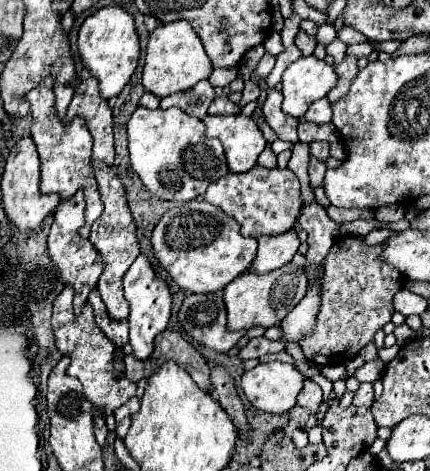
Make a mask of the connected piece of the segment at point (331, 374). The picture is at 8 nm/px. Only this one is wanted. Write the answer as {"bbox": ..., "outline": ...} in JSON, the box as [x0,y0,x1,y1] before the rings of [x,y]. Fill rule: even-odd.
{"bbox":[321,365,348,383],"outline":[[[343,365],[324,366],[321,374],[333,383],[343,377],[348,378],[347,370]]]}

